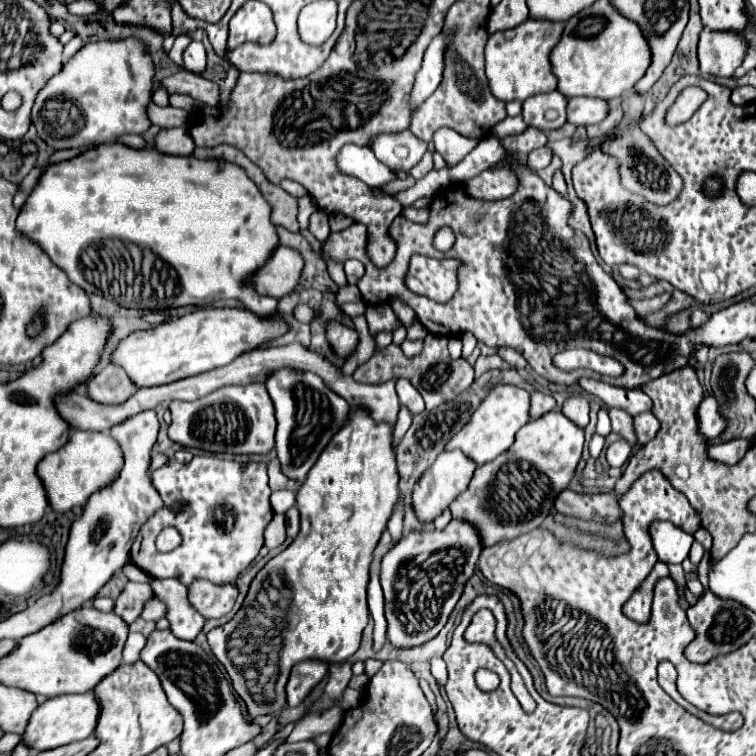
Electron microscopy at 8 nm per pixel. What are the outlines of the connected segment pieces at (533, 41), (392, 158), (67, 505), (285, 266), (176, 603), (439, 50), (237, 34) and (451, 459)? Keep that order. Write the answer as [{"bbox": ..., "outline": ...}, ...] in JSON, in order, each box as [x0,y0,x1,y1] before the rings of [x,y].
[{"bbox":[486,21,564,101],"outline":[[[524,21],[514,29],[496,31],[486,43],[486,77],[492,95],[498,101],[526,101],[532,95],[550,93],[556,89],[556,77],[550,71],[548,55],[558,43],[564,25],[552,25],[550,21]]]},{"bbox":[368,129,426,171],"outline":[[[410,129],[396,133],[378,133],[368,141],[368,149],[392,171],[410,171],[426,153],[426,143]]]},{"bbox":[38,431,122,513],"outline":[[[72,431],[68,443],[58,451],[46,455],[38,463],[38,477],[46,489],[48,503],[54,511],[66,513],[76,505],[84,505],[86,499],[100,487],[108,485],[120,471],[122,457],[120,447],[106,431]]]},{"bbox":[248,245,304,299],"outline":[[[278,245],[270,259],[248,279],[248,285],[260,295],[280,299],[294,289],[302,267],[304,261],[298,251]]]},{"bbox":[150,579,206,641],"outline":[[[152,579],[150,587],[154,597],[166,603],[166,619],[170,621],[172,633],[180,639],[192,641],[200,633],[206,619],[190,605],[188,589],[180,585],[180,581],[172,579]]]},{"bbox":[410,33,444,109],"outline":[[[440,33],[438,37],[434,37],[434,41],[428,45],[424,53],[422,69],[418,71],[414,87],[410,91],[410,109],[416,109],[418,105],[422,105],[426,97],[430,97],[440,85],[442,69],[444,69],[442,57],[444,57],[444,35]]]},{"bbox":[226,1,276,51],"outline":[[[248,1],[230,19],[230,31],[226,41],[228,51],[236,49],[246,39],[258,41],[258,43],[272,41],[276,35],[276,27],[274,27],[274,21],[270,27],[270,21],[272,21],[272,13],[268,5],[264,5],[262,1]]]},{"bbox":[412,451,476,523],"outline":[[[444,451],[438,455],[438,459],[422,473],[422,477],[418,479],[418,483],[414,485],[412,491],[412,509],[416,513],[416,517],[420,519],[420,523],[432,523],[446,507],[450,507],[450,503],[462,493],[466,491],[472,473],[474,473],[476,465],[472,465],[472,461],[468,457],[464,457],[464,453],[460,451]]]}]

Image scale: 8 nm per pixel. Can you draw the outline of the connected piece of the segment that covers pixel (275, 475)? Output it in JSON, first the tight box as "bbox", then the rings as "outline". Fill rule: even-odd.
{"bbox":[268,459,300,491],"outline":[[[278,459],[270,461],[270,465],[268,465],[268,477],[270,477],[270,489],[272,489],[272,491],[278,491],[278,489],[298,491],[298,487],[300,487],[300,483],[296,483],[296,481],[292,481],[292,479],[288,479],[288,477],[282,475]]]}

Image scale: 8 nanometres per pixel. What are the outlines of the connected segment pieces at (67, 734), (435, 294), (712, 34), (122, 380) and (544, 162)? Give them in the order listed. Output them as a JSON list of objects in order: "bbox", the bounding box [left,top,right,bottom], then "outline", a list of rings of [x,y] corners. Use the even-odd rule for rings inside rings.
[{"bbox":[22,693,100,751],"outline":[[[94,693],[52,697],[34,709],[34,713],[26,725],[26,731],[22,735],[22,741],[30,749],[46,751],[46,749],[54,749],[54,747],[60,747],[60,745],[66,745],[72,741],[86,739],[94,733],[98,713],[100,713],[100,707],[96,705]]]},{"bbox":[406,255,456,303],"outline":[[[418,255],[410,261],[406,285],[414,293],[444,303],[456,291],[456,261]]]},{"bbox":[698,31,748,77],"outline":[[[702,31],[698,43],[700,71],[714,77],[728,77],[744,61],[748,39],[736,31]]]},{"bbox":[88,365,136,405],"outline":[[[108,365],[98,375],[94,375],[88,381],[88,397],[96,403],[104,405],[120,405],[124,403],[132,393],[136,393],[136,385],[128,381],[128,375],[124,369]]]},{"bbox":[528,146,553,172],"outline":[[[543,146],[541,148],[535,149],[528,156],[528,168],[537,172],[537,167],[547,167],[552,157],[553,151],[548,146]]]}]

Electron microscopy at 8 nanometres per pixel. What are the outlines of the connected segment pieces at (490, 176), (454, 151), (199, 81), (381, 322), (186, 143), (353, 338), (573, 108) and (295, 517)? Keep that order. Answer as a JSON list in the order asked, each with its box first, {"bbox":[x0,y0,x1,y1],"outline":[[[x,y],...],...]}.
[{"bbox":[464,169,518,201],"outline":[[[488,169],[488,171],[482,171],[478,177],[466,181],[464,187],[472,197],[494,201],[514,193],[518,187],[518,179],[511,169]]]},{"bbox":[434,127,480,167],"outline":[[[440,127],[434,133],[434,147],[436,147],[438,153],[442,153],[446,157],[448,167],[452,167],[460,159],[464,159],[464,155],[468,155],[478,143],[480,143],[480,139],[462,137],[460,133],[456,133],[450,127]]]},{"bbox":[162,71,220,105],"outline":[[[182,71],[172,77],[162,79],[162,85],[168,89],[168,93],[186,93],[206,105],[218,105],[220,103],[220,89],[214,81],[208,81],[196,73]]]},{"bbox":[366,305,402,337],"outline":[[[370,305],[366,309],[366,319],[368,319],[368,327],[370,327],[372,337],[376,337],[380,331],[392,333],[394,329],[402,327],[400,319],[394,315],[390,305]]]},{"bbox":[156,129,196,155],"outline":[[[164,129],[156,137],[156,149],[168,155],[192,155],[196,145],[184,129]]]},{"bbox":[326,321,360,359],"outline":[[[328,321],[326,339],[328,339],[332,351],[342,359],[348,359],[356,351],[358,341],[360,341],[358,331],[340,321]]]},{"bbox":[568,97,608,125],"outline":[[[574,97],[568,101],[568,123],[572,125],[594,125],[600,123],[608,113],[606,101],[594,97]]]},{"bbox":[286,507,300,543],"outline":[[[292,507],[286,511],[286,533],[288,533],[286,543],[290,543],[298,535],[298,529],[300,529],[300,515],[298,509]]]}]

